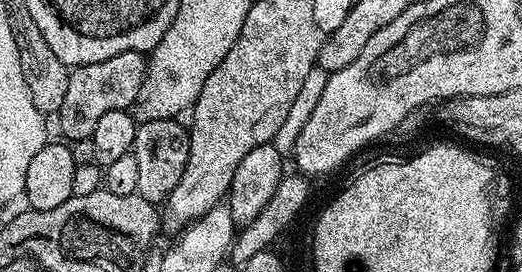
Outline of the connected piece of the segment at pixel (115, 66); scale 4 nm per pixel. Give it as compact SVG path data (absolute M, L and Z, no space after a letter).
M139 50L118 52L118 56L110 56L110 60L98 60L94 64L75 67L69 73L66 96L62 99L62 108L58 112L60 130L65 134L63 137L72 142L91 138L98 119L105 112L135 107L147 67L145 55Z

